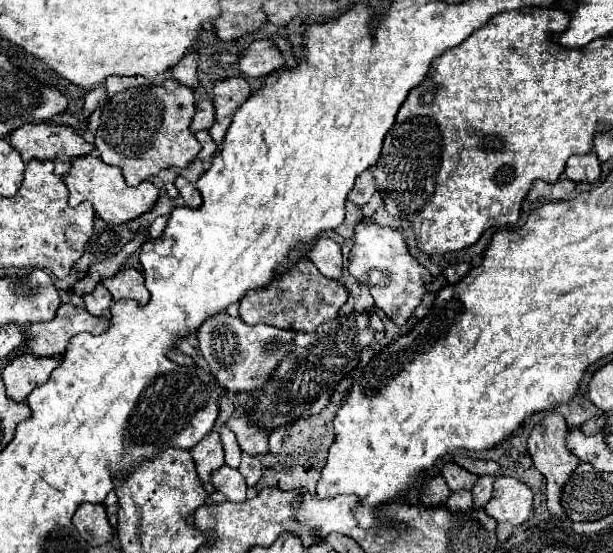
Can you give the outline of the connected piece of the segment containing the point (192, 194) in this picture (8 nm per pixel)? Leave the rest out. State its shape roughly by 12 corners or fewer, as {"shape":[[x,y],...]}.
{"shape":[[178,176],[178,188],[184,206],[198,208],[202,196],[194,184]]}

